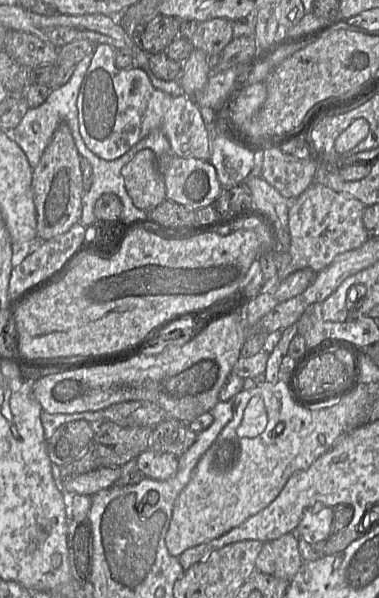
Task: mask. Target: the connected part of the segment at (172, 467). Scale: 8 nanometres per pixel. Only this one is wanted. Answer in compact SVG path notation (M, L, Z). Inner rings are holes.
M146 450L135 459L137 468L146 476L165 481L178 471L178 457L174 454Z

